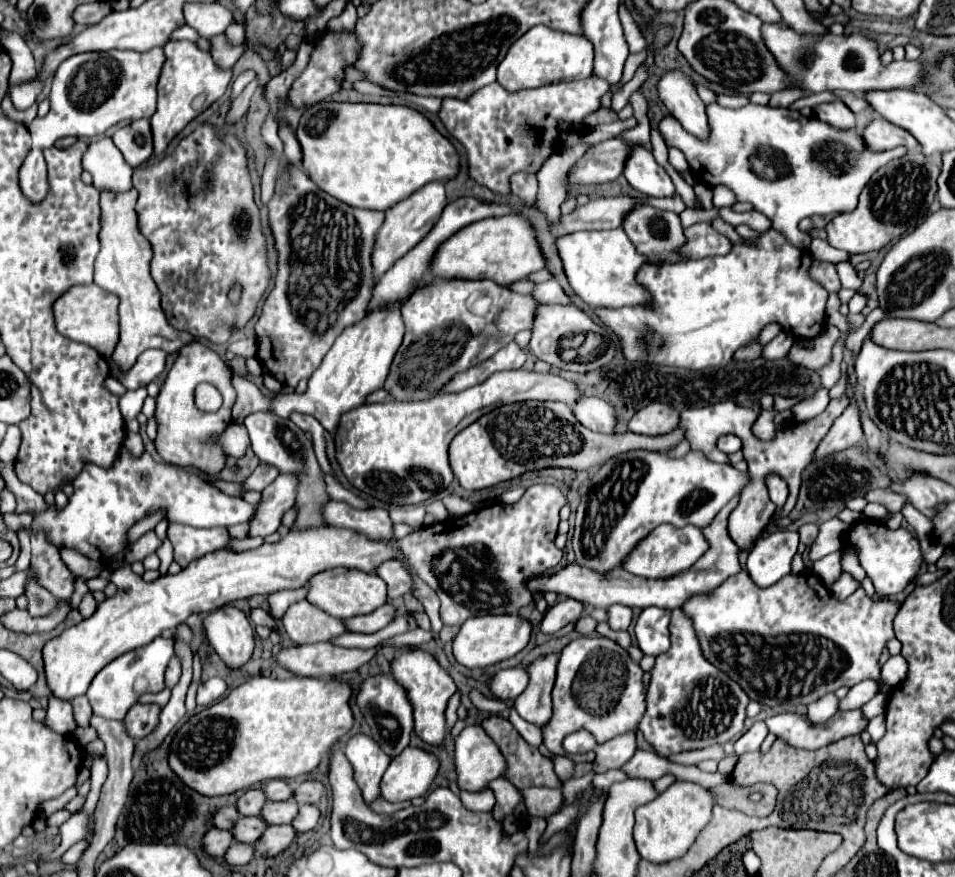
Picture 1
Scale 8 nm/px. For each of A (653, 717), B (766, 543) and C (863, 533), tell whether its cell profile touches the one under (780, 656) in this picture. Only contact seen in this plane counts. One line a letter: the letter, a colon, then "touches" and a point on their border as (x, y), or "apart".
A: touches (709, 660)
B: touches (765, 586)
C: touches (883, 597)

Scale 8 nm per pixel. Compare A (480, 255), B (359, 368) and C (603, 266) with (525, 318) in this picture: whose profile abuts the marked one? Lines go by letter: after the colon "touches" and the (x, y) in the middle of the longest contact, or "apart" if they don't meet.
A: touches (471, 279)
B: touches (400, 343)
C: apart

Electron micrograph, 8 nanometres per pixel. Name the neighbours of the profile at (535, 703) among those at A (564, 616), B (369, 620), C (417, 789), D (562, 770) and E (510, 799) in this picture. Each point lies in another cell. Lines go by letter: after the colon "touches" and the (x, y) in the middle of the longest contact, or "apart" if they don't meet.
A: apart
B: apart
C: apart
D: apart
E: apart

